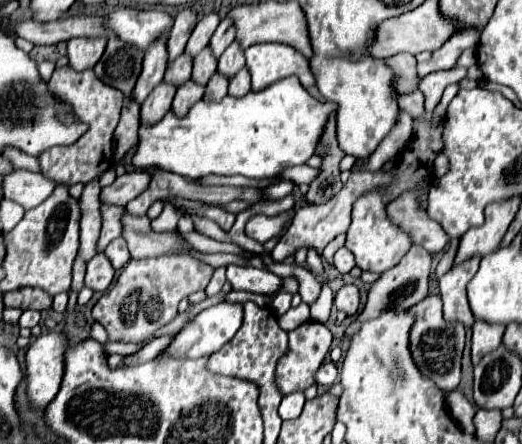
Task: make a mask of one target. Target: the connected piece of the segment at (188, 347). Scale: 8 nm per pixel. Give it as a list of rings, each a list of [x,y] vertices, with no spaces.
[[[223,301],[215,307],[201,311],[197,319],[175,337],[165,353],[173,353],[185,359],[199,359],[203,355],[211,355],[219,351],[229,339],[233,339],[241,323],[243,303]]]

